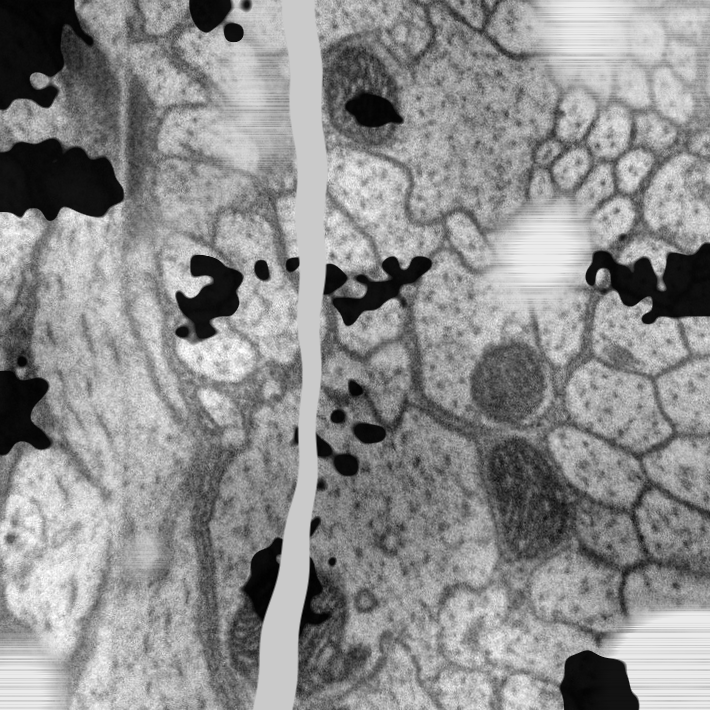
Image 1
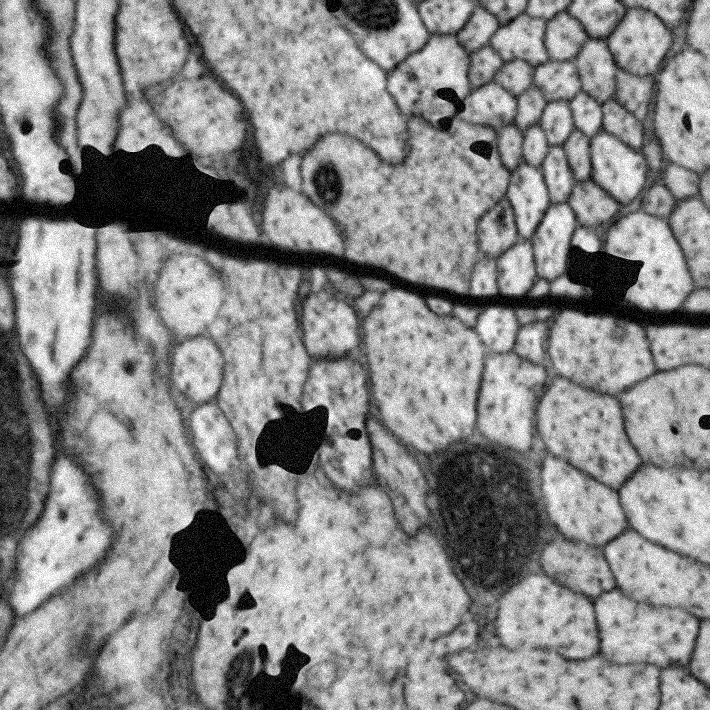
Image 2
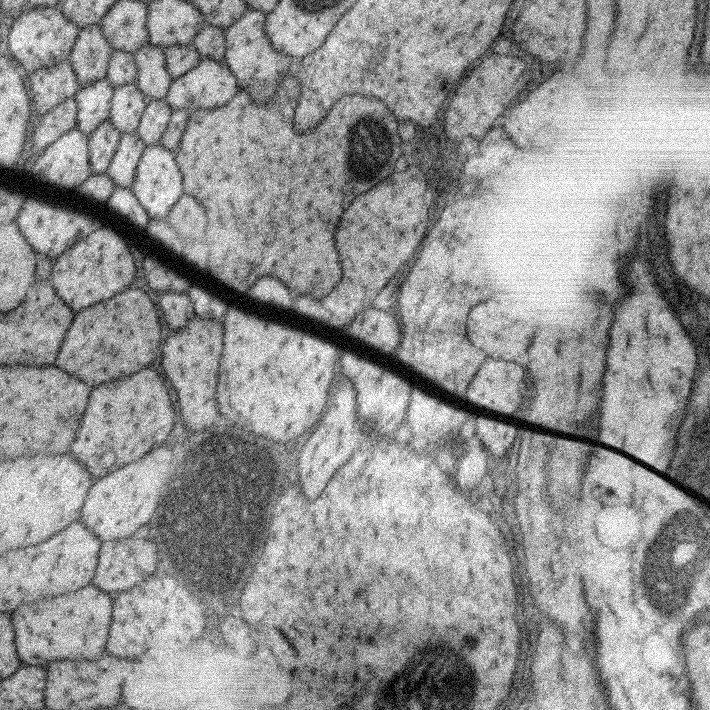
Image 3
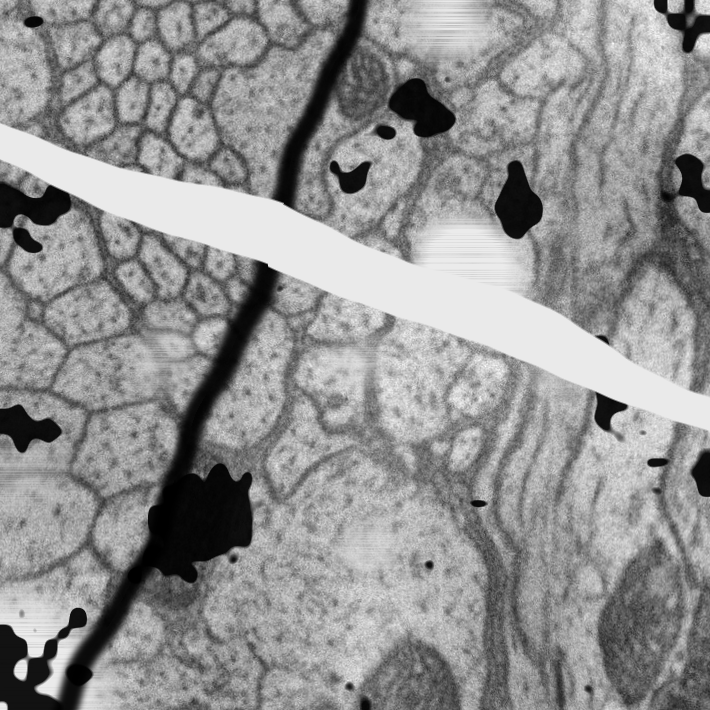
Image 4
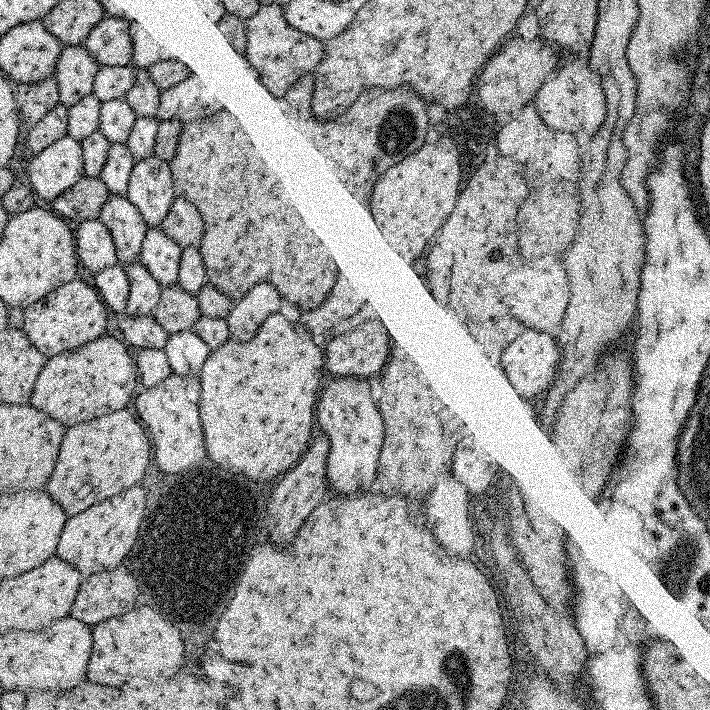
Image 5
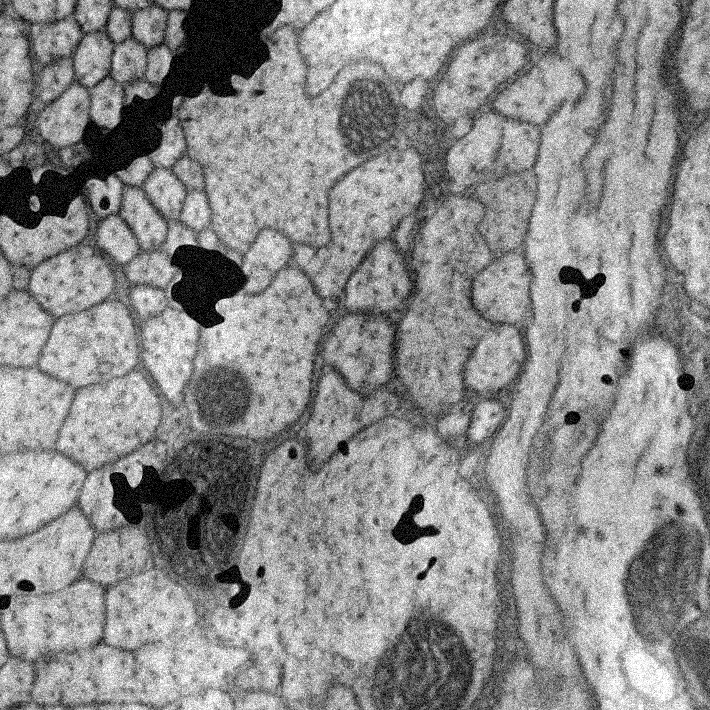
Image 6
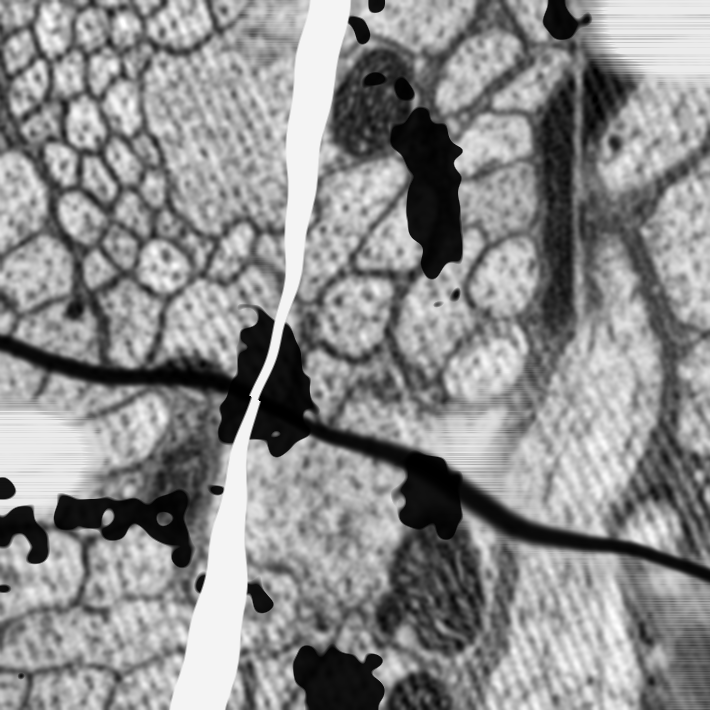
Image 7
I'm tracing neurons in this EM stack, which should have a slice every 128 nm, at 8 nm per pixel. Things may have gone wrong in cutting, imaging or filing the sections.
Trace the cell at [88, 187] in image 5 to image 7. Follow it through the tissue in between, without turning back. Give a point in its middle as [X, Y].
[45, 124]

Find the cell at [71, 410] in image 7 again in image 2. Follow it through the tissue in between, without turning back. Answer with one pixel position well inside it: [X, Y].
[586, 430]

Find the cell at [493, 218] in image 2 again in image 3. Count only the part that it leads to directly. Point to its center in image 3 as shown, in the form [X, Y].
[186, 218]

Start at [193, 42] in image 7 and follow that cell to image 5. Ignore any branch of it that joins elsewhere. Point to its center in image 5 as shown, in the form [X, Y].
[196, 98]

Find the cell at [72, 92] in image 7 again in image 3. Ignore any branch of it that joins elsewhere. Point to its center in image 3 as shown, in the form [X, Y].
[103, 141]

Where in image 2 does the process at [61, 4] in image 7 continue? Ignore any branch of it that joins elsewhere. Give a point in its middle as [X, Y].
[587, 115]

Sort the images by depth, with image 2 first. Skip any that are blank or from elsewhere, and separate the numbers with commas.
2, 5, 3, 4, 6, 1, 7

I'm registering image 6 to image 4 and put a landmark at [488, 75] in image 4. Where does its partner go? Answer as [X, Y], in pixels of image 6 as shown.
[494, 110]

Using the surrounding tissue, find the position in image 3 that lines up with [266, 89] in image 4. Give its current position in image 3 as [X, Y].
[228, 123]

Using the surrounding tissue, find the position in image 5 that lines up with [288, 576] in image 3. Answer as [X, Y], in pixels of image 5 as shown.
[263, 602]

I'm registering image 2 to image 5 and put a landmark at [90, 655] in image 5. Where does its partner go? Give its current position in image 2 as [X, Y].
[597, 624]

